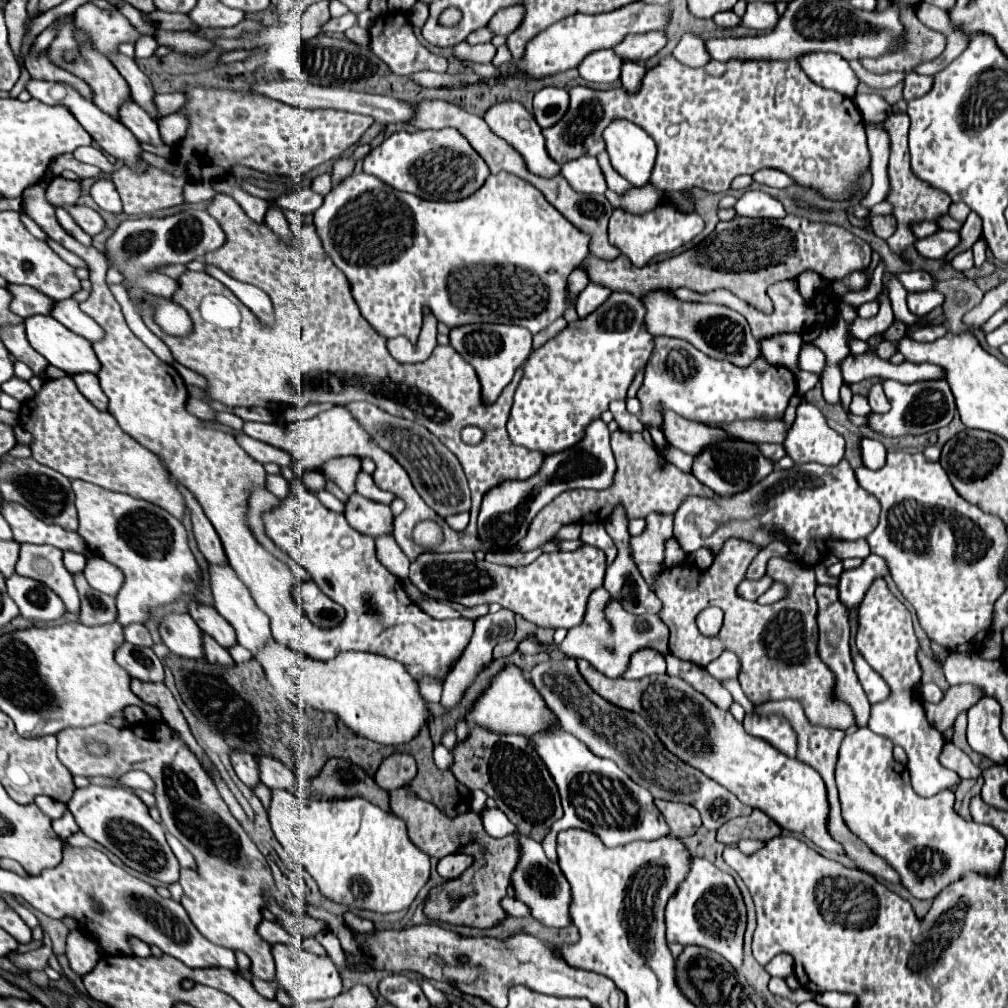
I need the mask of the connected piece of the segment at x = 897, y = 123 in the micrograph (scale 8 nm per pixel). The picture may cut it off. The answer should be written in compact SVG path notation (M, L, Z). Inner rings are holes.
M892 112L890 118L884 120L884 124L880 124L880 126L890 136L890 160L888 160L890 192L886 196L886 202L892 204L892 216L896 218L896 232L886 240L886 244L892 248L892 252L902 254L908 246L912 246L916 242L916 236L912 232L912 224L924 222L924 220L938 220L940 216L948 214L950 196L946 192L942 192L942 190L928 188L928 184L924 184L922 180L918 180L906 168L906 160L910 160L910 154L908 154L908 126L910 126L910 118L906 114Z

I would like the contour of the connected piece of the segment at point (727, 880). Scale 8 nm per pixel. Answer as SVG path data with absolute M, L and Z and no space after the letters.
M692 858L690 874L680 882L666 906L666 940L682 946L702 946L724 956L736 972L742 970L742 944L746 930L746 906L734 878L718 870L706 858Z

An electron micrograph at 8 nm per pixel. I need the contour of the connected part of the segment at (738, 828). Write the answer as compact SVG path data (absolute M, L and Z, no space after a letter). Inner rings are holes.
M754 810L750 816L742 816L726 822L720 828L720 842L736 844L742 838L756 838L768 842L780 832L782 828L772 818L768 818L762 810Z

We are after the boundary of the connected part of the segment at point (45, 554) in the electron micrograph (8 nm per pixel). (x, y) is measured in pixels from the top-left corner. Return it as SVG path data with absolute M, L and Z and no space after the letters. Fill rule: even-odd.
M20 544L20 560L16 564L16 572L52 588L64 600L68 612L80 612L80 596L72 574L64 568L62 550L38 544Z

